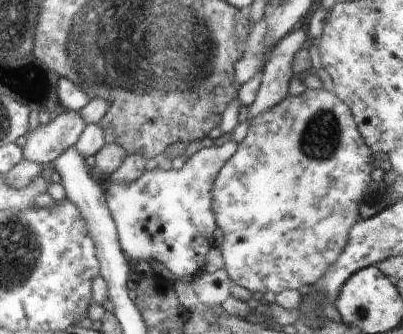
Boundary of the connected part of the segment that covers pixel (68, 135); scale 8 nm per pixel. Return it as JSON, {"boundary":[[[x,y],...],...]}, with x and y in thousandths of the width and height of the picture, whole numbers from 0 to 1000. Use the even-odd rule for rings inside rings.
{"boundary":[[[181,329],[122,368],[97,371],[67,398],[67,425],[55,443],[62,476],[104,497],[129,494],[159,452],[186,437],[211,380],[213,362]]]}

